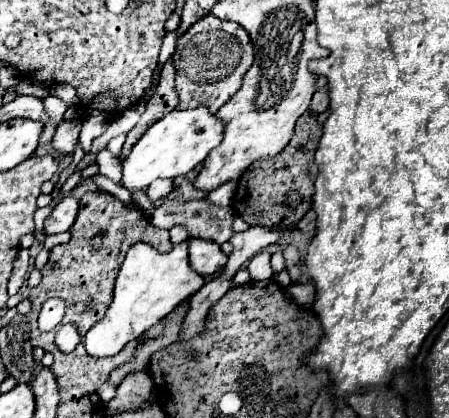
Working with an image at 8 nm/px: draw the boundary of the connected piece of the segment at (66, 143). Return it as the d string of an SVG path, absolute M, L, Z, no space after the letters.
M78 118L74 120L62 120L58 124L58 130L54 134L54 140L52 140L52 146L64 154L64 156L72 156L74 150L76 150L76 144L78 144L78 134L80 134L80 128L82 128L82 122Z

